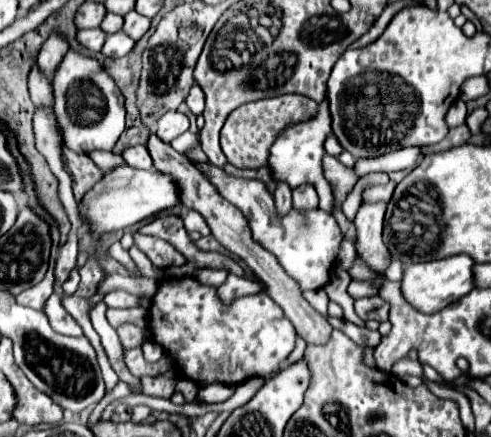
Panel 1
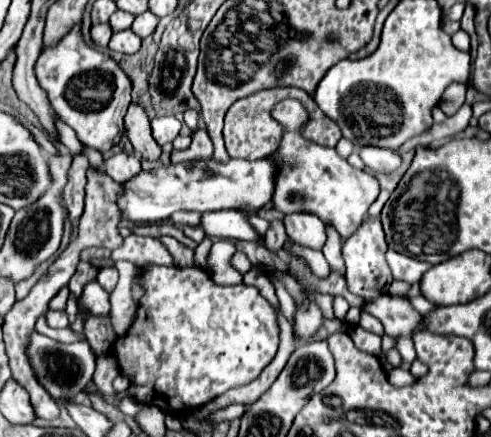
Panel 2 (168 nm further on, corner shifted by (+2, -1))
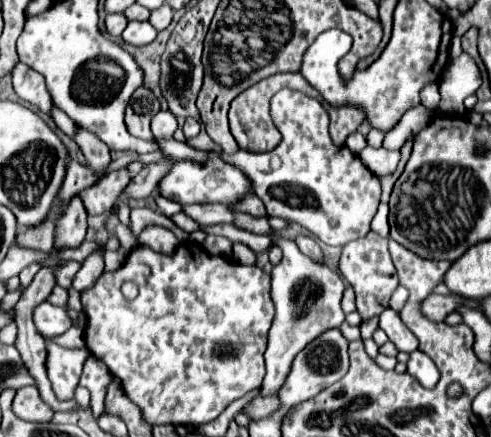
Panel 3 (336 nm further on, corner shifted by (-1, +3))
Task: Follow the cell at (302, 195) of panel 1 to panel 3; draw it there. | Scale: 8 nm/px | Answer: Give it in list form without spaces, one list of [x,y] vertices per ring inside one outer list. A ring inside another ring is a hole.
[[[299,234],[297,238],[295,238],[295,242],[297,242],[297,246],[299,246],[299,250],[303,252],[303,254],[307,254],[311,260],[315,260],[315,262],[321,262],[321,248],[319,248],[319,244],[313,240],[313,238],[309,238],[307,234]]]

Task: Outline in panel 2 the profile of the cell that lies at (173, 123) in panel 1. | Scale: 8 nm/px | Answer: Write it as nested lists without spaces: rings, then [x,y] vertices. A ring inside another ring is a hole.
[[[174,116],[152,120],[152,136],[160,146],[164,146],[166,142],[172,142],[178,136],[178,132],[180,132],[180,122]]]

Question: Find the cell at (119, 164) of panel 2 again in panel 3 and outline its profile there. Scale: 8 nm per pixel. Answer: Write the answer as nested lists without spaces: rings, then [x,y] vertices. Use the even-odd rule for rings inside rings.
[[[127,168],[113,170],[101,178],[99,184],[83,190],[83,204],[89,214],[105,214],[115,204],[119,192],[129,184],[131,176]]]

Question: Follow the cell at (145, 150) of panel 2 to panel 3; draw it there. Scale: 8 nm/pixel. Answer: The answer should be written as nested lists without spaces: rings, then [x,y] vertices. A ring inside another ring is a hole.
[[[141,86],[139,90],[133,92],[131,102],[127,106],[127,112],[125,112],[127,130],[133,136],[137,136],[137,138],[153,140],[149,124],[151,124],[155,112],[159,112],[159,100],[157,100],[157,96],[149,88]]]

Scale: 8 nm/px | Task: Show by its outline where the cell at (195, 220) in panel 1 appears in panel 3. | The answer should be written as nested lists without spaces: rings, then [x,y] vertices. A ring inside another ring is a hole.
[[[155,192],[155,202],[157,202],[157,206],[159,206],[159,210],[167,216],[167,218],[171,218],[173,214],[179,214],[179,212],[183,212],[183,208],[181,208],[181,204],[175,204],[175,202],[171,202],[171,200],[163,200],[157,192]]]

